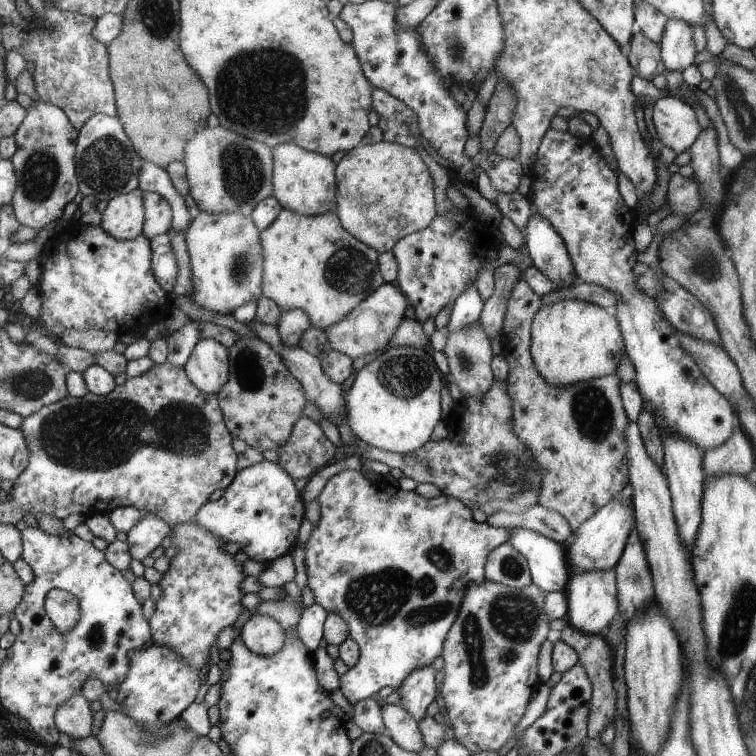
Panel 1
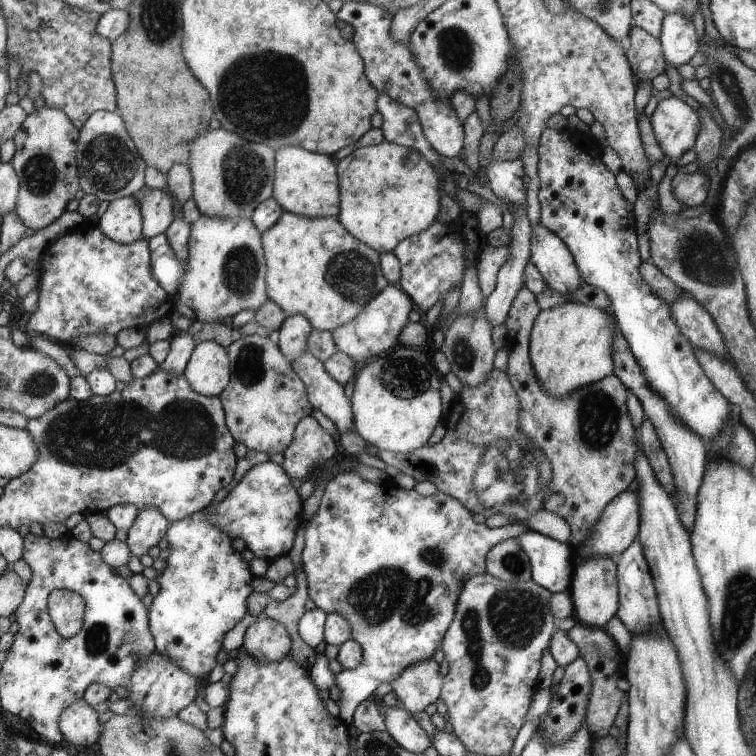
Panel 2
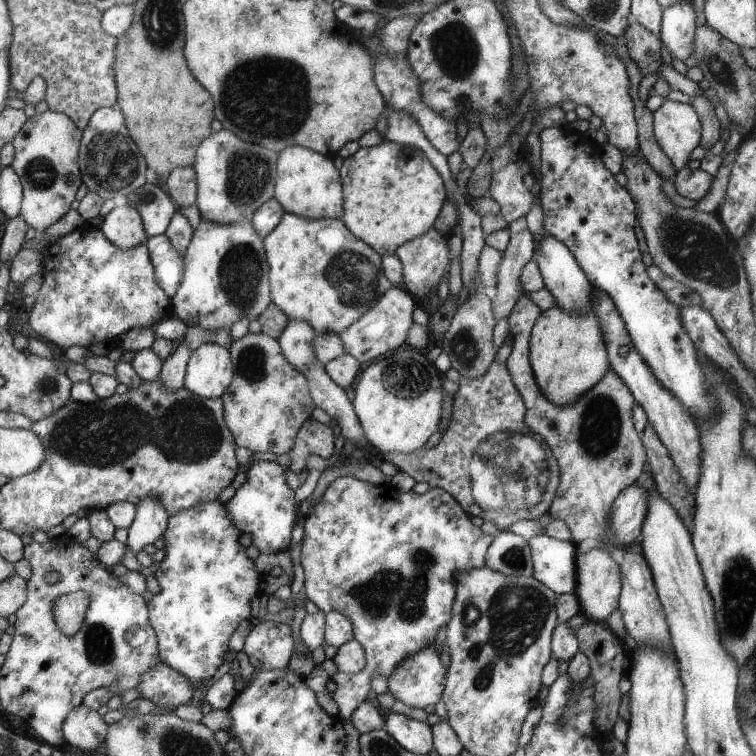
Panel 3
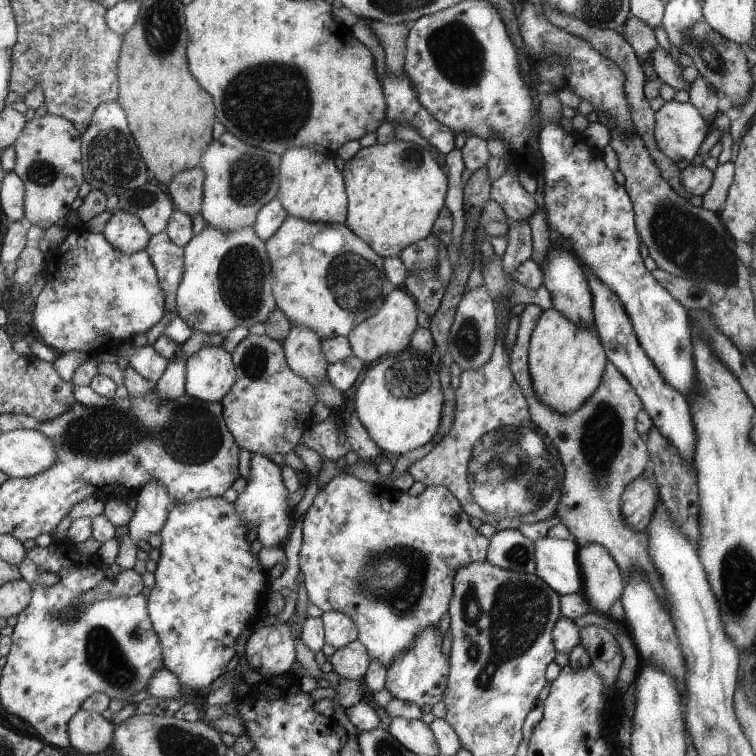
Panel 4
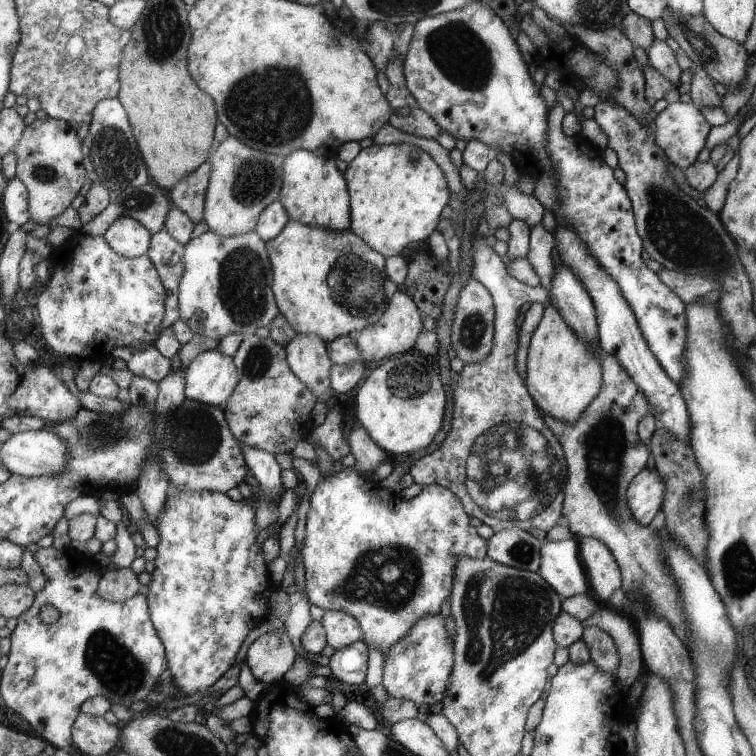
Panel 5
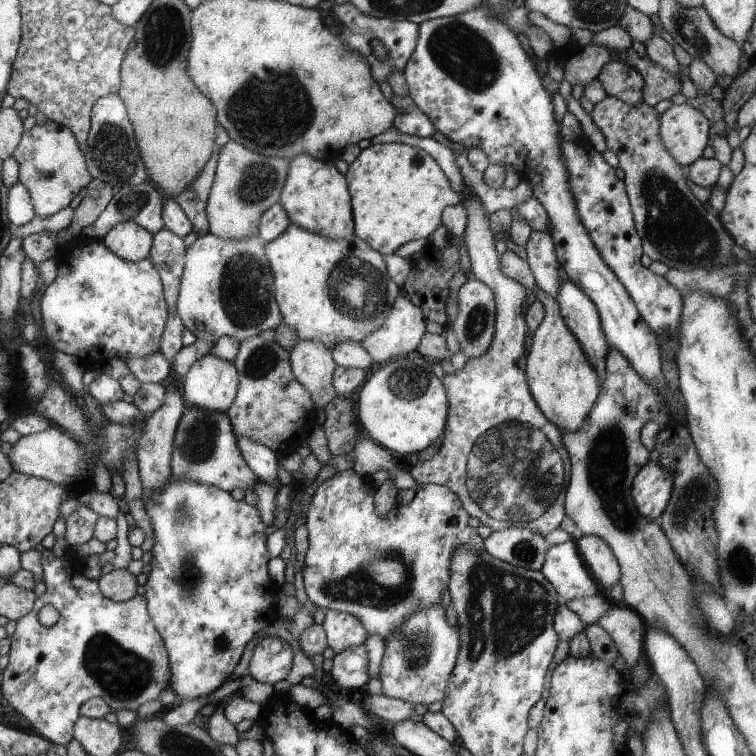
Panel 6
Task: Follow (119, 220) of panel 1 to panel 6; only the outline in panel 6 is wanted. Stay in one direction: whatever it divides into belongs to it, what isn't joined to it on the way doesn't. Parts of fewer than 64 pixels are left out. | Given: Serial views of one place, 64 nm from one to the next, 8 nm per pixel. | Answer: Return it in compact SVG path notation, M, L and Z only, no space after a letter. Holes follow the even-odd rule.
M123 221L114 224L101 242L120 259L137 262L148 256L152 234L133 221Z

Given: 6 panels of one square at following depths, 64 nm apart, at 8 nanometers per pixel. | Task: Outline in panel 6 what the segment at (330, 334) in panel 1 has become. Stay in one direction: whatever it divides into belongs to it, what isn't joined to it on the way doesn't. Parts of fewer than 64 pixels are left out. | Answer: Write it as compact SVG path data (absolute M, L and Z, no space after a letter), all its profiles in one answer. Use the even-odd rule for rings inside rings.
M401 292L383 324L360 343L372 362L395 359L417 350L419 341L427 333L425 323L422 310Z

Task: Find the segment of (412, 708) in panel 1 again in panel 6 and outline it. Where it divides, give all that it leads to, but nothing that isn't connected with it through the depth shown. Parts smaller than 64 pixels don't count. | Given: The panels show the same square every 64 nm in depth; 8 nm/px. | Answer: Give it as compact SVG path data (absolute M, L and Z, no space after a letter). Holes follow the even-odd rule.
M438 602L430 608L417 609L406 618L405 624L394 636L384 642L384 651L380 662L378 677L381 683L381 695L412 705L427 705L446 696L450 673L457 661L459 648L459 629L450 626L445 619L445 609Z

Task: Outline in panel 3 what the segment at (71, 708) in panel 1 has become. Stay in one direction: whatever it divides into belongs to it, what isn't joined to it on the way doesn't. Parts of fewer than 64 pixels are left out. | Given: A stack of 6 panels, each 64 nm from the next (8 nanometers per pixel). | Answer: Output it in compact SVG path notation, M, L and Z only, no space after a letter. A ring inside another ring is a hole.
M81 704L67 714L62 723L62 734L67 746L78 748L83 752L92 753L103 743L105 738L105 722L95 710L89 710Z

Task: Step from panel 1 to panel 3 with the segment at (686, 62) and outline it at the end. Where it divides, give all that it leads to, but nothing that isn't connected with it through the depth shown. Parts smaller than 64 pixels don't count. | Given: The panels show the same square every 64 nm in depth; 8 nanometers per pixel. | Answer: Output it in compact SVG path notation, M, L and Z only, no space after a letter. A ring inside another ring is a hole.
M678 1L662 10L660 42L669 51L671 58L683 61L694 49L696 15L691 1Z

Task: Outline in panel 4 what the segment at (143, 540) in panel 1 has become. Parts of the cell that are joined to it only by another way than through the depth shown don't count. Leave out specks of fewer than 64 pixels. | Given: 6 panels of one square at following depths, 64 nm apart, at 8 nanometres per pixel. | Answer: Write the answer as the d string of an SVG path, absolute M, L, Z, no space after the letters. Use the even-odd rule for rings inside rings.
M159 484L144 486L134 497L135 510L130 522L126 525L127 536L132 543L146 541L150 535L159 534L163 528L172 502L165 494L165 488Z

